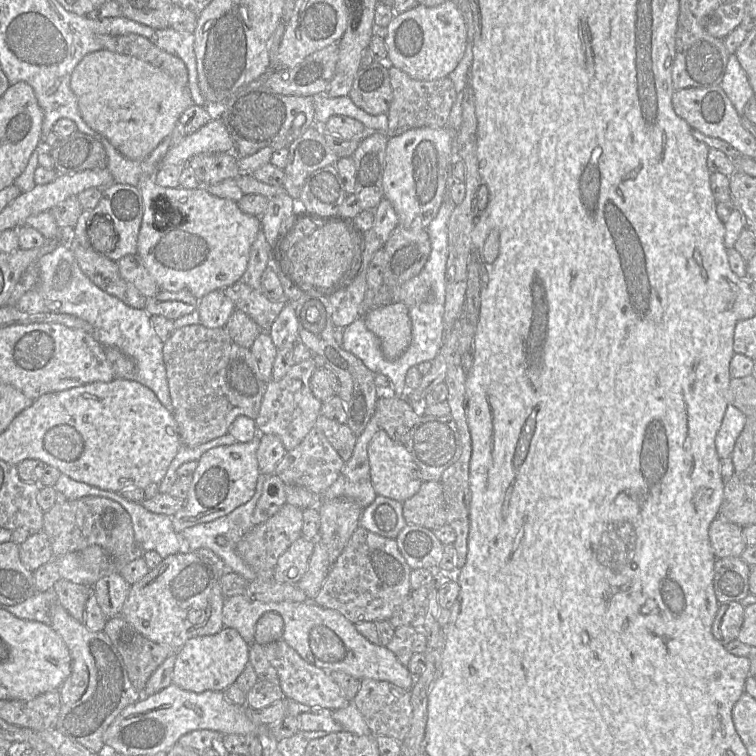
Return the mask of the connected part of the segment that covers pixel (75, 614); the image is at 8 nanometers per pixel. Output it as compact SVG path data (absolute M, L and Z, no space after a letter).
M60 578L54 583L53 589L57 595L58 602L76 620L85 620L86 602L93 593L92 586L77 584Z

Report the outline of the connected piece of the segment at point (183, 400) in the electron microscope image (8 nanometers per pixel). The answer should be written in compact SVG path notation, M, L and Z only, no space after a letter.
M199 323L176 328L173 334L164 343L163 359L166 367L169 394L174 408L174 417L179 428L180 446L184 444L189 447L196 447L227 434L233 421L240 415L247 416L251 419L257 418L267 382L264 382L261 378L257 362L251 352L251 349L237 344L225 327L209 328Z

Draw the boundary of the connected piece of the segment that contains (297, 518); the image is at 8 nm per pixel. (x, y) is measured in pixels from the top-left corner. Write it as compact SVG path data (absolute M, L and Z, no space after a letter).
M285 503L274 515L266 521L254 525L244 534L236 545L236 552L246 565L263 581L274 579L274 570L278 558L302 536L303 509Z

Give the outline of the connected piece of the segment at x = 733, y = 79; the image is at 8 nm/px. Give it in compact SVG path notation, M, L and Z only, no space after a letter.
M735 54L729 55L725 73L719 85L730 99L738 115L742 117L744 106L754 96L754 92Z

